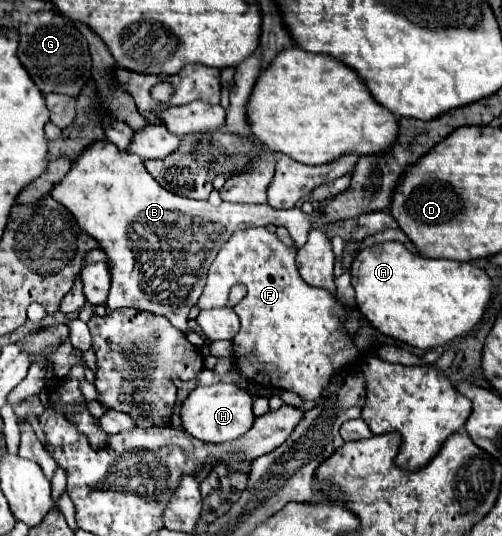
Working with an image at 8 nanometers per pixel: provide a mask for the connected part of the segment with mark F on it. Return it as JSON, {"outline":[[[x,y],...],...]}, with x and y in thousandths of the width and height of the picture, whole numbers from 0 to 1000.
{"outline":[[[494,425],[458,440],[430,474],[418,504],[406,545],[394,560],[394,575],[446,575],[454,563],[454,545],[466,530],[490,530],[494,549],[478,567],[466,571],[466,582],[478,593],[478,616],[462,634],[466,664],[462,675],[494,705],[494,713],[534,724],[558,724],[594,735],[606,746],[633,746],[641,728],[657,716],[661,698],[685,687],[705,687],[705,675],[725,668],[745,642],[797,642],[757,619],[749,619],[737,601],[709,578],[685,578],[685,571],[649,541],[633,541],[602,526],[590,493],[586,463],[554,448],[550,437],[530,425]]]}

